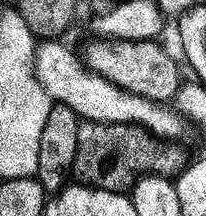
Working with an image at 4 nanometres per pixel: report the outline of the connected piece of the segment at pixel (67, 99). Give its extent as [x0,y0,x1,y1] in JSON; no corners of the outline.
[36,40,186,143]

